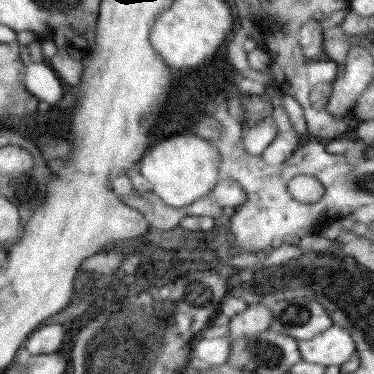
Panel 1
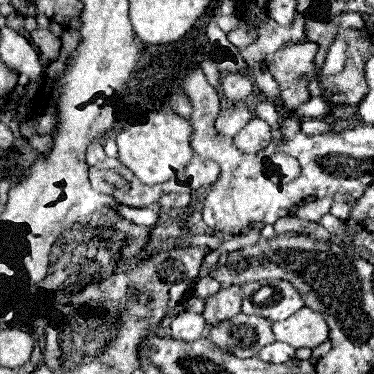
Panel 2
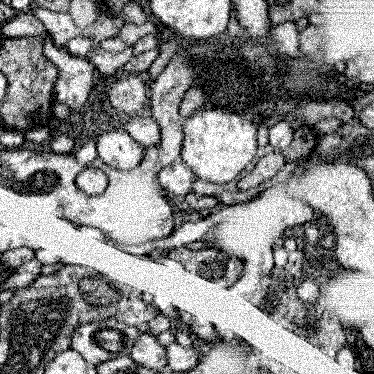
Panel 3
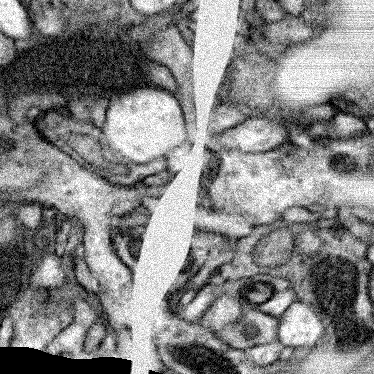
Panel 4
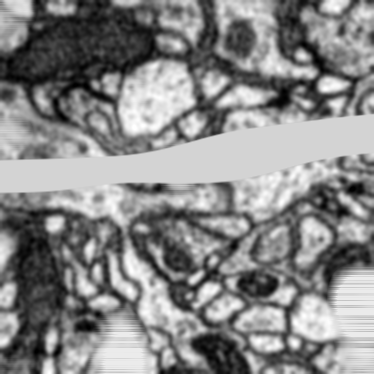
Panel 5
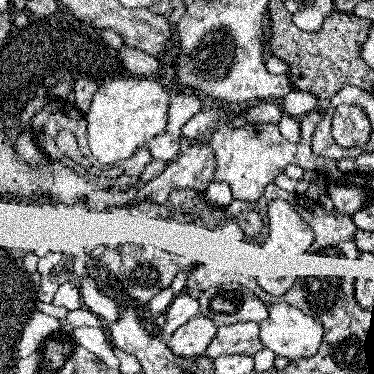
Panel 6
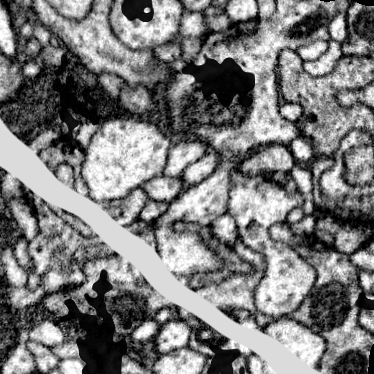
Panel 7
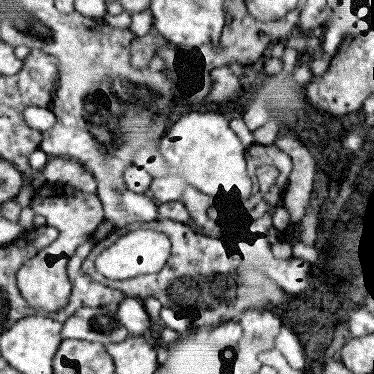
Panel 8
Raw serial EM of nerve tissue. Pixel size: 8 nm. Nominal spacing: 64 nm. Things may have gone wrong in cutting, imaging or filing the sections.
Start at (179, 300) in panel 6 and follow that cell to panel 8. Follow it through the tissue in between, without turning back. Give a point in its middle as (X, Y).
(134, 317)

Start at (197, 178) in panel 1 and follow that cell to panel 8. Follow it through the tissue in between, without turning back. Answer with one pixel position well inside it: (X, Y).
(198, 148)

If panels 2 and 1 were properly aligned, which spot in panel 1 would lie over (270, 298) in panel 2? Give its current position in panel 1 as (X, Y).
(296, 318)

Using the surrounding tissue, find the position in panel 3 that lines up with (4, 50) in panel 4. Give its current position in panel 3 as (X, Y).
(355, 69)

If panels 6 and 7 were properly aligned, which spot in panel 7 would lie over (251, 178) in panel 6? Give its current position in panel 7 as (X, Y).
(256, 221)

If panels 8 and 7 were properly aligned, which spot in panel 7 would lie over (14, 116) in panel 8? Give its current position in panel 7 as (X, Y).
(319, 114)

